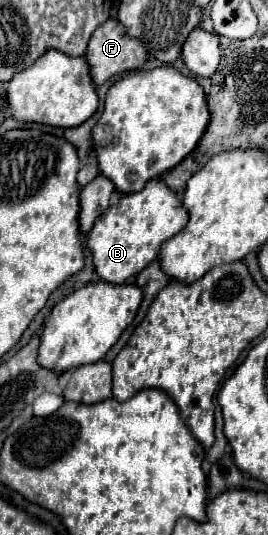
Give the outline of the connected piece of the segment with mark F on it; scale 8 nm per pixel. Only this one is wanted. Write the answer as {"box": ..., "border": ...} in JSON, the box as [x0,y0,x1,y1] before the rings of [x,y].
{"box":[85,20,149,86],"border":[[[107,20],[105,24],[101,24],[93,36],[91,36],[91,42],[87,46],[87,52],[85,52],[85,58],[89,62],[89,68],[91,68],[91,78],[97,86],[101,86],[103,82],[107,82],[109,78],[117,76],[117,74],[123,74],[127,70],[139,70],[145,66],[145,62],[149,60],[149,54],[143,46],[141,40],[137,38],[131,38],[125,30],[125,26],[119,22],[119,20]]]}

